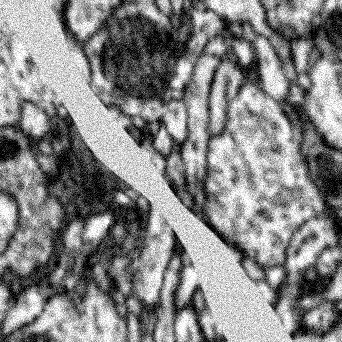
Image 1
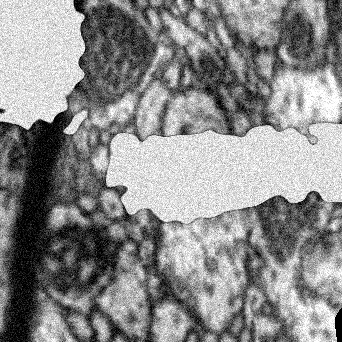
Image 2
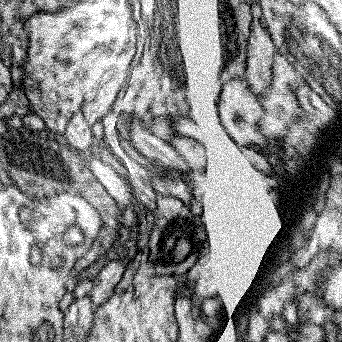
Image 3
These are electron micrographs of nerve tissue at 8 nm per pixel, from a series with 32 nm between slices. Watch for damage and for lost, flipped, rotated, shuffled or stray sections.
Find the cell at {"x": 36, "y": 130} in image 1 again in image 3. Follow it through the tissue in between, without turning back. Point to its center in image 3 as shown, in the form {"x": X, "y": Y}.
{"x": 78, "y": 134}

